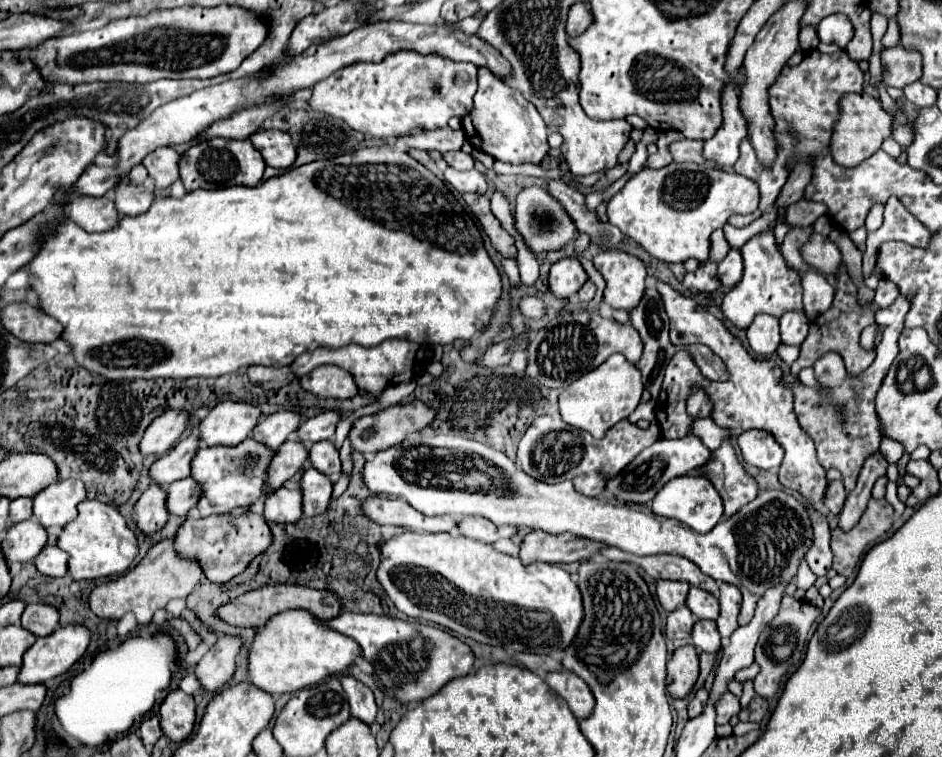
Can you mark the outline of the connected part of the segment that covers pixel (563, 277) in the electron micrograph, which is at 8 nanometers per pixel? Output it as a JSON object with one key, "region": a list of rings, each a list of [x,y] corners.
{"region":[[[563,257],[549,269],[549,289],[561,299],[575,295],[585,281],[587,273],[575,257]]]}

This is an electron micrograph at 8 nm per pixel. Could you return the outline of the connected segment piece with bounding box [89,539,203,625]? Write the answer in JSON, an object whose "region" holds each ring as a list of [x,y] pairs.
{"region":[[[161,539],[129,573],[95,587],[89,595],[89,607],[101,619],[121,619],[127,611],[133,611],[137,615],[137,623],[145,625],[153,619],[153,613],[157,609],[163,609],[171,599],[185,599],[199,583],[201,575],[203,571],[201,567],[197,567],[197,563],[193,563],[193,559],[181,559],[181,555],[177,555],[173,539]]]}

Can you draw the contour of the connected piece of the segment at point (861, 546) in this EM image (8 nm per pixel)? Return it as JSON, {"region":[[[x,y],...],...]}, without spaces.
{"region":[[[871,499],[861,521],[849,533],[843,533],[841,529],[831,533],[833,569],[839,575],[849,577],[861,555],[891,529],[891,523],[893,507],[885,499]]]}

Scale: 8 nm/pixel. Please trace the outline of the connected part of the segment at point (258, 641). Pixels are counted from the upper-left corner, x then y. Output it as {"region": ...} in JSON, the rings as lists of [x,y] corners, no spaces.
{"region":[[[283,611],[259,629],[249,649],[249,681],[273,695],[295,693],[313,687],[327,677],[347,673],[359,655],[361,647],[357,647],[357,641],[333,631],[311,611]]]}

